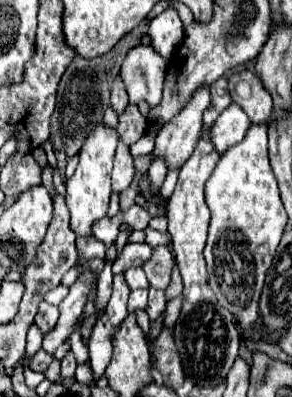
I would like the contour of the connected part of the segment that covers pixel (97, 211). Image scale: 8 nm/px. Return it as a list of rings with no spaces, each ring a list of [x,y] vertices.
[[[99,123],[85,139],[83,147],[79,149],[79,165],[71,179],[67,179],[67,207],[71,211],[71,229],[77,235],[91,235],[93,221],[107,215],[109,197],[111,197],[111,169],[113,169],[113,155],[117,147],[117,131]]]

